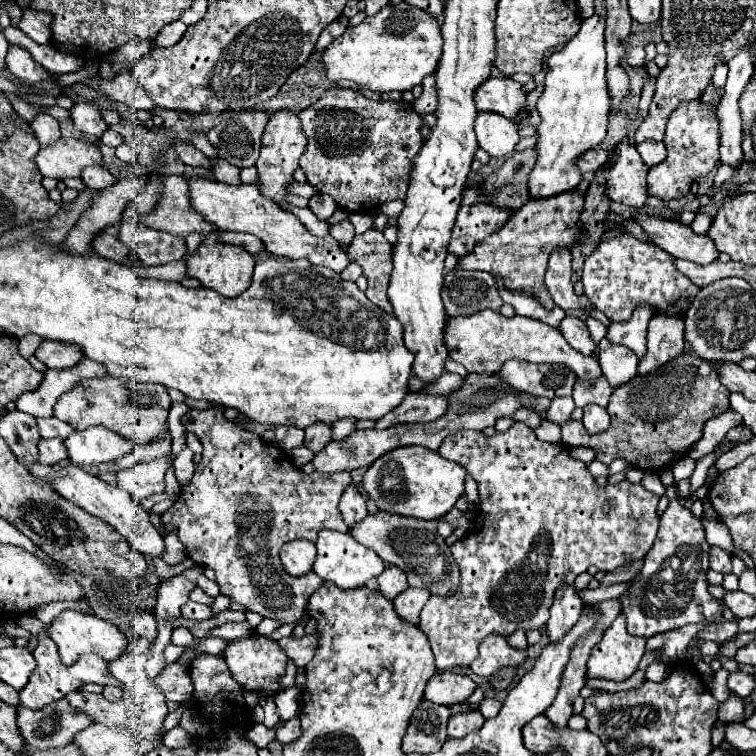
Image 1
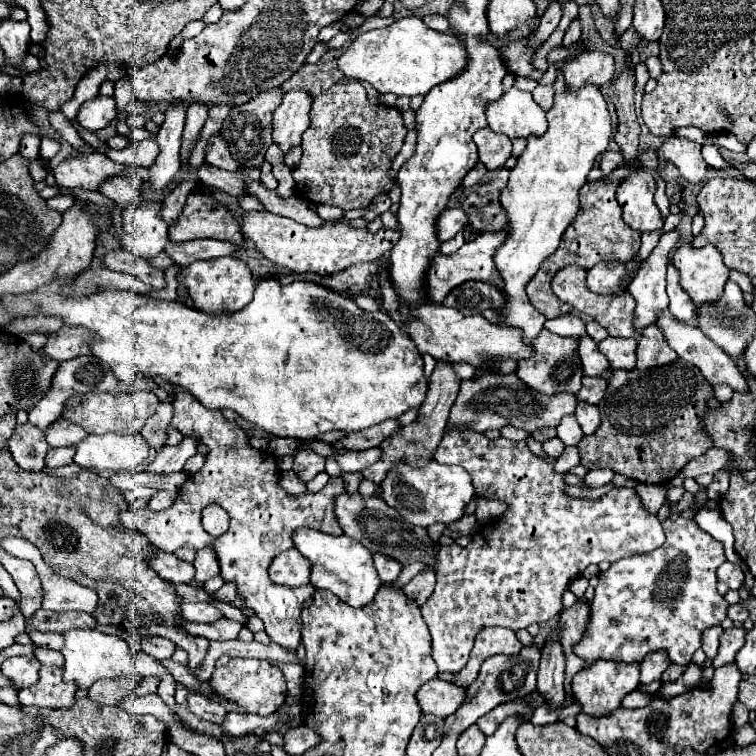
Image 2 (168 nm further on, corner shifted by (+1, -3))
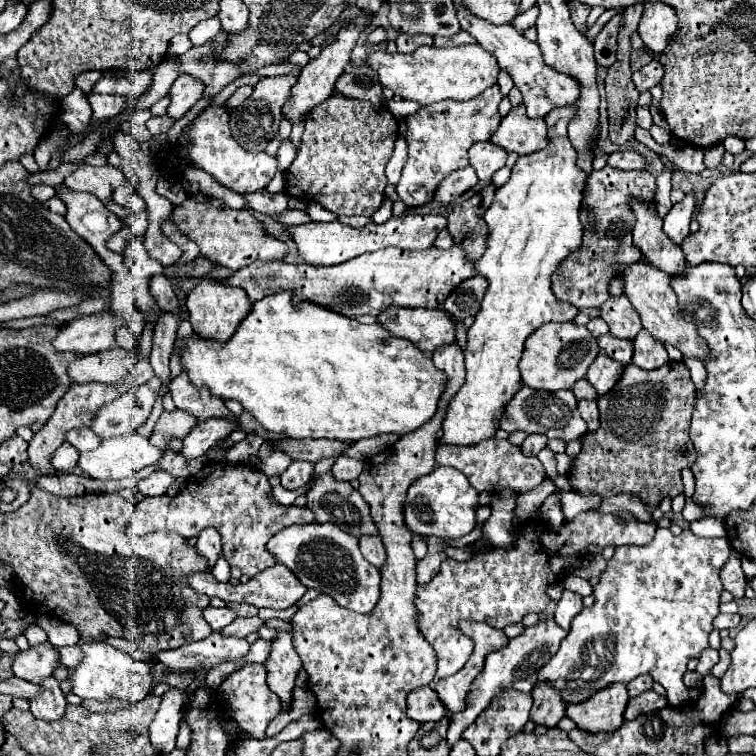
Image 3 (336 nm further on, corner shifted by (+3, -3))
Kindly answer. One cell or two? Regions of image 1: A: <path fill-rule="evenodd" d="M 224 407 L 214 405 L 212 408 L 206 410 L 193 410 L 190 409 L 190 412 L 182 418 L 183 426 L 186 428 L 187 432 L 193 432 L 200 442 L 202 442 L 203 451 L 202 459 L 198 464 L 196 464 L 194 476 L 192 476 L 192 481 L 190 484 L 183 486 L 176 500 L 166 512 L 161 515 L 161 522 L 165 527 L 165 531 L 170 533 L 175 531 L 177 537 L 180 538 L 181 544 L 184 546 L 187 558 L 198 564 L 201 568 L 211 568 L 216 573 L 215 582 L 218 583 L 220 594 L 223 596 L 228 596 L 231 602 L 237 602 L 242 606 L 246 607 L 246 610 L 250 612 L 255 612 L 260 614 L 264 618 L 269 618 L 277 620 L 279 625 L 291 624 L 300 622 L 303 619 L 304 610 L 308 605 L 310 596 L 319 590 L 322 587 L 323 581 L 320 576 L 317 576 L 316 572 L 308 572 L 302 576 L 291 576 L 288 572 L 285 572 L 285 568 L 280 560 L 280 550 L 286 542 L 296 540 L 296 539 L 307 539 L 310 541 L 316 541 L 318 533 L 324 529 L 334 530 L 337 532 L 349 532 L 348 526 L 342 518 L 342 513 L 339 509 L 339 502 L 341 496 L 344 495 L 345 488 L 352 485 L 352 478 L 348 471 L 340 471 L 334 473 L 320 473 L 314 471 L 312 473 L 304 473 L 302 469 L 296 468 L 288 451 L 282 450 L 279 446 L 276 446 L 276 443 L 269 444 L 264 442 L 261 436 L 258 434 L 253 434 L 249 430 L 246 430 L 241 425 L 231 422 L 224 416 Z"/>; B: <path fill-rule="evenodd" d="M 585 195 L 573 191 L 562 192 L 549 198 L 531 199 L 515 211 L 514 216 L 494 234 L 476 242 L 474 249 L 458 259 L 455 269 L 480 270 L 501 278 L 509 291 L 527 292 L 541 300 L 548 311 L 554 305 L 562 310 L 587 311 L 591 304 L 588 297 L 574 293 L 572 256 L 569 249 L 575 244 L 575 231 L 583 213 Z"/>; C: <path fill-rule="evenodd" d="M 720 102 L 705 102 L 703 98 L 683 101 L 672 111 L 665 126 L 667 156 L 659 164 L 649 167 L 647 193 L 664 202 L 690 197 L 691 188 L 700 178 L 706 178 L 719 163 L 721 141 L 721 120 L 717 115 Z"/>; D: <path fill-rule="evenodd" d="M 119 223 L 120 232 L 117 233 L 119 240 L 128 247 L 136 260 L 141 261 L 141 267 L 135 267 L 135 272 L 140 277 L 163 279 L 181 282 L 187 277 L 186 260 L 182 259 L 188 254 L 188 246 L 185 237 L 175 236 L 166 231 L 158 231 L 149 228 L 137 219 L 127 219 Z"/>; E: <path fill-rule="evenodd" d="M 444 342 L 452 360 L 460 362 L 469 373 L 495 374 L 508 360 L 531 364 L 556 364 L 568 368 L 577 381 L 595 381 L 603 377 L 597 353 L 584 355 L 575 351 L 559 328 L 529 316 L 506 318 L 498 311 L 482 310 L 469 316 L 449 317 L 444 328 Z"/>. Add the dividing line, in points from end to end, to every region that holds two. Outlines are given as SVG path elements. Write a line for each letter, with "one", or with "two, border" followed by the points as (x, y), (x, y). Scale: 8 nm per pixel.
A: one
B: two, border (568, 249), (558, 246), (548, 256), (546, 262), (544, 284), (547, 293), (555, 304)
C: one
D: two, border (182, 259), (175, 259), (158, 265), (141, 265)
E: one

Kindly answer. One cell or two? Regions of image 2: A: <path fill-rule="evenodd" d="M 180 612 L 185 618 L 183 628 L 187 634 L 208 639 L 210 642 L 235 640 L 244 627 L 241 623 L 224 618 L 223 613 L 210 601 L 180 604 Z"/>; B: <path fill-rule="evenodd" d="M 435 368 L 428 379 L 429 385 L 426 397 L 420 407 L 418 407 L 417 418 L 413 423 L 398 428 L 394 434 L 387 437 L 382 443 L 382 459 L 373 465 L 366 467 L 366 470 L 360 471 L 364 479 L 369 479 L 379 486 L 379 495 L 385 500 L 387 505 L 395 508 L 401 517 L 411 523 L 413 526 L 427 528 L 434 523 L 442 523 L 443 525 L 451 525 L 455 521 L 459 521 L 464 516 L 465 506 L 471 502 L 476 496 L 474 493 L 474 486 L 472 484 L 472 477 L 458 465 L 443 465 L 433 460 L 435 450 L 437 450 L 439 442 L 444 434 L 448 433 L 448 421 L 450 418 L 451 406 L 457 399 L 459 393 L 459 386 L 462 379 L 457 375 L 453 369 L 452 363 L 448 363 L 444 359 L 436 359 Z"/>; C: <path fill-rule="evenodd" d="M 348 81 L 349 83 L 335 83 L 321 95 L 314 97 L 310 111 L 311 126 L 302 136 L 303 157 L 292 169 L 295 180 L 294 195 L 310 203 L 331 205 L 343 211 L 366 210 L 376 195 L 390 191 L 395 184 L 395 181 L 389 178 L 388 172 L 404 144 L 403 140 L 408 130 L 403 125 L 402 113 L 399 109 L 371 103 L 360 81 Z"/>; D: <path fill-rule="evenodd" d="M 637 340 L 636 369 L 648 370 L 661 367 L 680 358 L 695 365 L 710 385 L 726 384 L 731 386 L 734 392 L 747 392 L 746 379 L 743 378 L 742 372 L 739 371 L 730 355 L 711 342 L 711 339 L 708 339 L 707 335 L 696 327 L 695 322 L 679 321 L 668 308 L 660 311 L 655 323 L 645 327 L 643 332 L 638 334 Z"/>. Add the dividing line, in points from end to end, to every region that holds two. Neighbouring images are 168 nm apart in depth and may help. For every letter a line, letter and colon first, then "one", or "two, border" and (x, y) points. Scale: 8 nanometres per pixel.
A: two, border (223, 618), (205, 623), (186, 621)
B: two, border (432, 460), (419, 467), (411, 466), (407, 462), (397, 462), (386, 473), (379, 487)
C: one
D: two, border (653, 324), (662, 333), (663, 338), (678, 357)

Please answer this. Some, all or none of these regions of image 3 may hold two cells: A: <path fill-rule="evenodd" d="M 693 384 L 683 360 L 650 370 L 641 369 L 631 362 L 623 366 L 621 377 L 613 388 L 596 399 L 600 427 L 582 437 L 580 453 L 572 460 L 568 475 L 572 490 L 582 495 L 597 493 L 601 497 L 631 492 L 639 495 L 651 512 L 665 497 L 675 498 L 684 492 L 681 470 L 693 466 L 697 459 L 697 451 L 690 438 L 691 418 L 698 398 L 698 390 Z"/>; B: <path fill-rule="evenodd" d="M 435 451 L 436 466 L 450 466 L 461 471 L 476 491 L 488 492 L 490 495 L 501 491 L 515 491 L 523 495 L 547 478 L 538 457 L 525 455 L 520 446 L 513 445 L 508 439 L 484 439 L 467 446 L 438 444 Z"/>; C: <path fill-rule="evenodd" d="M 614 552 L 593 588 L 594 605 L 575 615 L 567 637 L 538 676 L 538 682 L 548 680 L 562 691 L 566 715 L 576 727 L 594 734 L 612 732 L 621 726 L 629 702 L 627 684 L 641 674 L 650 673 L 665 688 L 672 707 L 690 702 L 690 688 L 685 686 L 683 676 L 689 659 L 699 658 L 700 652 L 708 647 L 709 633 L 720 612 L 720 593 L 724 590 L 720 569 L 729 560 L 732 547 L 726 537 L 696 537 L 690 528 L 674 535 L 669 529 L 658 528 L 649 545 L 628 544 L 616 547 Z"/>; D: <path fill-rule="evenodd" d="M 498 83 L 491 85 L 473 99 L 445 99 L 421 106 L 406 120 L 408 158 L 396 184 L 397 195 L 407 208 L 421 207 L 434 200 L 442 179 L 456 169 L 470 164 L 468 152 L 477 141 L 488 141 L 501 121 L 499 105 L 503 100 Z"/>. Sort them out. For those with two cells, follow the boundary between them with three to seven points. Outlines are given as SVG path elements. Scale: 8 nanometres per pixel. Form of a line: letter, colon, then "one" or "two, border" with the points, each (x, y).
A: one
B: one
C: two, border (626, 684), (624, 682), (609, 683), (581, 702), (566, 704)
D: one

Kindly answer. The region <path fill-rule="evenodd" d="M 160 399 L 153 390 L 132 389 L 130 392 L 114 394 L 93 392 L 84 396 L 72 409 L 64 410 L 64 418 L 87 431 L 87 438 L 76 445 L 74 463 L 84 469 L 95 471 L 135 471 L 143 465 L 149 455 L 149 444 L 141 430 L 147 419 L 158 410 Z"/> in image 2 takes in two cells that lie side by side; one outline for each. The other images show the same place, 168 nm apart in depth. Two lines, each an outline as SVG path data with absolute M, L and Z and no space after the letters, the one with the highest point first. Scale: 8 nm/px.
M132 389L122 394L93 392L86 394L76 407L65 409L63 416L71 423L83 427L90 435L103 435L108 432L119 435L135 434L140 433L147 419L155 414L159 402L160 399L153 393L153 390Z
M142 433L90 435L76 445L74 463L95 471L135 471L149 455Z

